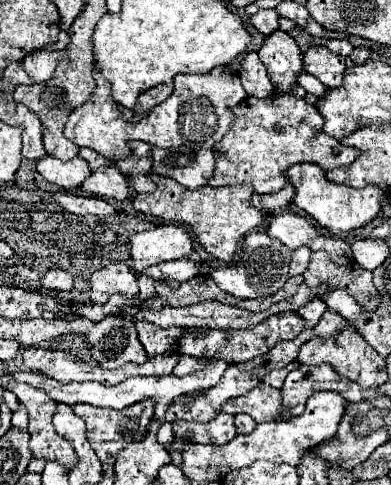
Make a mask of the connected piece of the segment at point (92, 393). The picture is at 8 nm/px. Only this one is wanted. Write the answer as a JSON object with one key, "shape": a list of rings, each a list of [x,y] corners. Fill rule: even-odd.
{"shape":[[[210,359],[208,365],[202,369],[202,371],[196,371],[196,373],[190,373],[186,377],[176,377],[174,373],[172,375],[164,375],[164,377],[130,377],[118,385],[112,385],[112,387],[104,387],[100,383],[58,383],[56,379],[50,379],[46,375],[38,375],[38,373],[30,373],[26,371],[24,375],[28,377],[30,375],[30,385],[32,387],[42,387],[54,401],[58,403],[68,403],[68,405],[76,405],[76,403],[88,403],[88,405],[94,405],[94,407],[108,407],[108,409],[124,409],[128,405],[134,405],[142,399],[154,399],[156,401],[155,415],[156,419],[162,419],[164,413],[166,413],[166,407],[168,403],[172,403],[172,399],[180,397],[180,395],[186,395],[186,393],[192,393],[192,391],[200,391],[200,389],[210,389],[214,387],[220,377],[224,375],[224,369],[228,367],[226,361],[220,361],[220,359]],[[38,375],[40,381],[34,381]]]}

